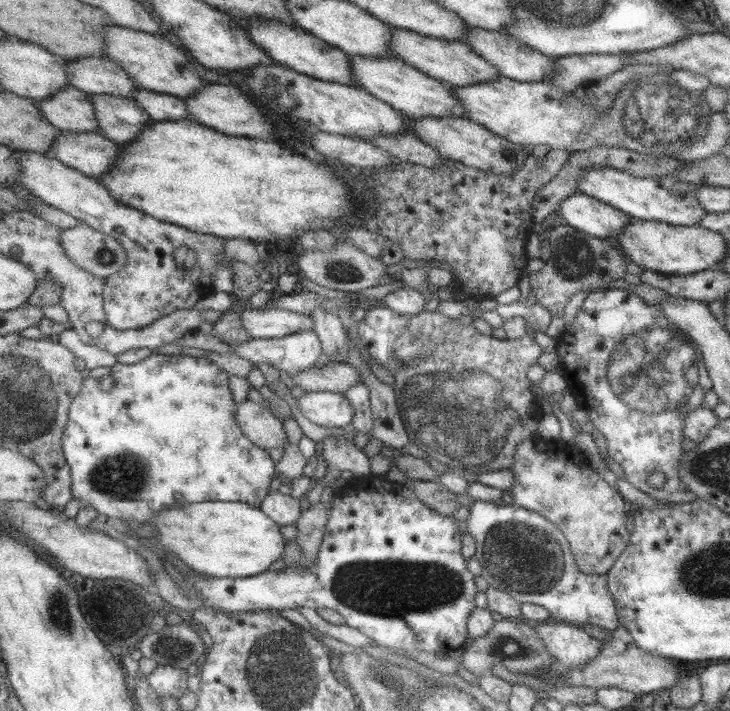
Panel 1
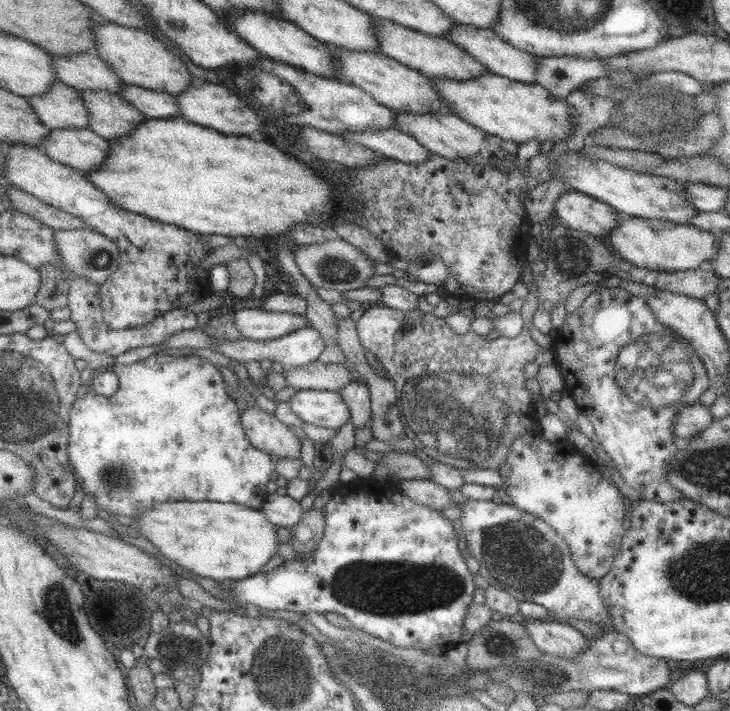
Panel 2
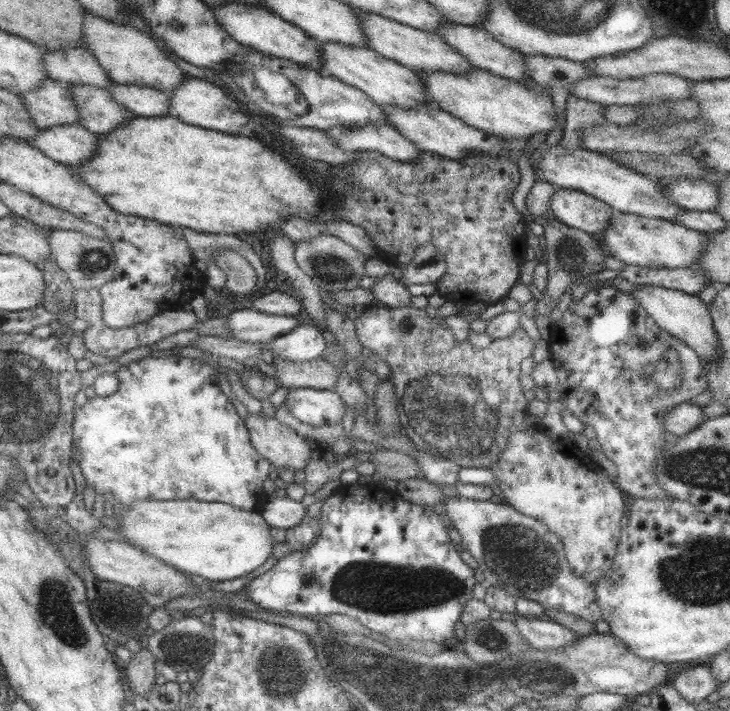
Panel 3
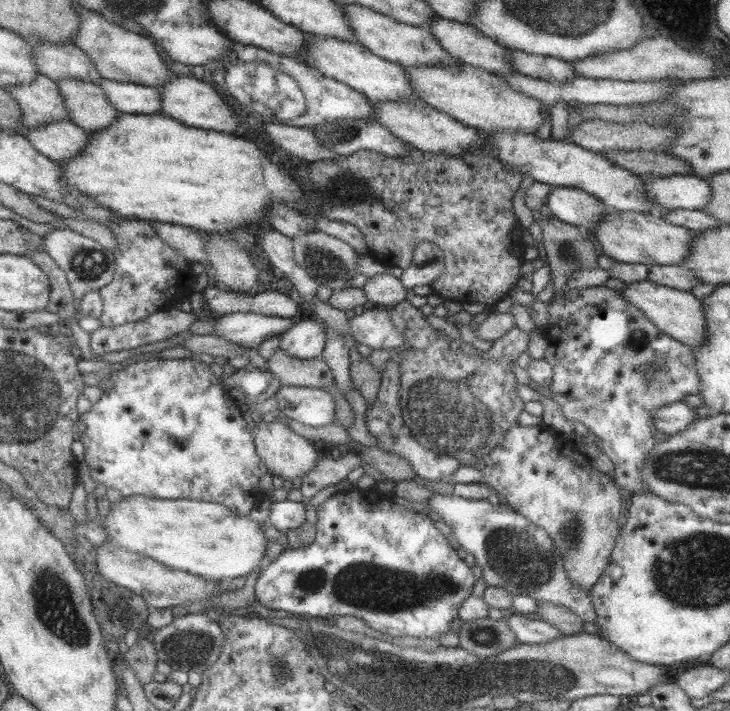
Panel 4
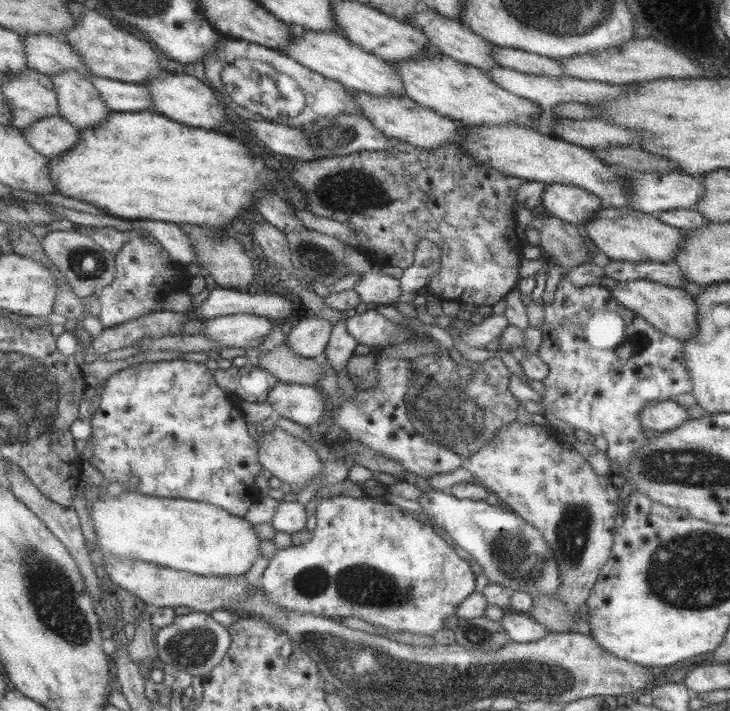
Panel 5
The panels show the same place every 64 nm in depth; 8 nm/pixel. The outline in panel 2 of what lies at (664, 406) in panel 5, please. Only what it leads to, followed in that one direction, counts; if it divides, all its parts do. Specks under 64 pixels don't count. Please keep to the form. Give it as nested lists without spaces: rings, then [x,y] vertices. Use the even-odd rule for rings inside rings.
[[[699,402],[687,404],[673,418],[673,434],[683,440],[689,440],[697,436],[699,432],[703,432],[711,422],[713,418],[709,416],[707,406],[701,406]]]

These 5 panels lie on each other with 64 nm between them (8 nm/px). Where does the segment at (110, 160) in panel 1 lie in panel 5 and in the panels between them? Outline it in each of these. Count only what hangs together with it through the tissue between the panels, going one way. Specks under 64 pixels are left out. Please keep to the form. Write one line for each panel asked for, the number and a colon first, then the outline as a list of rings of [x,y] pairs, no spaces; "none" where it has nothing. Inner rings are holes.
2: [[[55,128],[41,140],[39,148],[59,164],[89,172],[103,164],[109,142],[89,128]]]
3: [[[57,124],[37,132],[31,144],[47,158],[71,168],[95,154],[99,136],[85,130],[81,124]]]
4: [[[53,120],[49,124],[27,130],[25,138],[41,156],[47,156],[53,162],[61,162],[77,156],[77,152],[85,148],[89,132],[77,128],[69,120]]]
5: [[[51,114],[35,120],[21,132],[23,138],[29,142],[29,146],[35,148],[35,152],[53,158],[53,156],[63,156],[63,152],[73,148],[77,144],[81,130],[73,128],[59,114]]]

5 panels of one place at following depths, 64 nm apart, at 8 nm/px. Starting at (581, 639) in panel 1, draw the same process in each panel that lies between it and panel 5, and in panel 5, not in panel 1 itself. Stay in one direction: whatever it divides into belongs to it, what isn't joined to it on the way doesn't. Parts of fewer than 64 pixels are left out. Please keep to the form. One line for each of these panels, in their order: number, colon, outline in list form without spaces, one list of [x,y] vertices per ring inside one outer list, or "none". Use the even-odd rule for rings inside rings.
2: [[[523,620],[523,626],[541,650],[541,654],[571,658],[577,656],[585,646],[587,638],[565,622],[543,622],[543,620]]]
3: [[[519,616],[513,624],[515,624],[517,632],[521,634],[521,638],[527,640],[531,644],[531,648],[537,648],[537,650],[559,648],[559,646],[565,646],[577,638],[575,632],[569,632],[561,624],[549,622],[549,620]]]
4: [[[523,614],[509,616],[507,626],[519,644],[543,644],[561,636],[561,632],[555,626]]]
5: [[[505,612],[501,618],[501,628],[507,632],[511,642],[531,642],[549,634],[549,630],[541,624],[535,624],[529,614],[519,612]]]

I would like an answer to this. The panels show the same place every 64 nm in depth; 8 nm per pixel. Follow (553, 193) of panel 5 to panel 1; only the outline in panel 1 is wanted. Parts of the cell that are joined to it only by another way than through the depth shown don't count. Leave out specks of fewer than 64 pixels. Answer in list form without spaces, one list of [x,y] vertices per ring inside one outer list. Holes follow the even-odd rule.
[[[579,190],[561,200],[557,214],[569,228],[575,228],[577,232],[593,236],[597,240],[615,238],[633,220],[611,204],[603,204]]]

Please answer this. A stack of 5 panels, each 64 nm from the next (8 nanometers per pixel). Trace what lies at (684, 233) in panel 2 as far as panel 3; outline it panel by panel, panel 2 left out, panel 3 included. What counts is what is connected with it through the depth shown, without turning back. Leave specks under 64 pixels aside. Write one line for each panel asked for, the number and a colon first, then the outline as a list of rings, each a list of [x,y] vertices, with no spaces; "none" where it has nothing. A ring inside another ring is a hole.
3: [[[611,210],[613,216],[609,218],[603,234],[603,250],[613,256],[615,260],[623,262],[625,266],[647,266],[647,268],[693,268],[699,254],[707,246],[707,236],[699,230],[689,230],[669,220],[659,220],[653,216],[637,216],[637,214],[623,214],[619,210]]]

